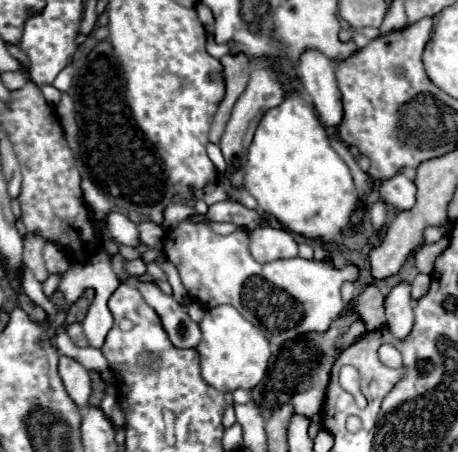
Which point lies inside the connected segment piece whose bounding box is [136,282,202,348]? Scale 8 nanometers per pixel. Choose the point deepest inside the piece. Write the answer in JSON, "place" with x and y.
{"place":[183,333]}

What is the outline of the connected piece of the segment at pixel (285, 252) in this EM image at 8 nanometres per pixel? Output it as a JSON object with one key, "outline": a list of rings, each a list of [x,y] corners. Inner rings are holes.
{"outline":[[[254,228],[250,232],[250,252],[256,262],[274,262],[298,256],[298,244],[284,228]]]}

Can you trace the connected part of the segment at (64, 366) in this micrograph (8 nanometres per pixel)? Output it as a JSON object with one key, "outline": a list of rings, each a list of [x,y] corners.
{"outline":[[[60,356],[58,372],[60,372],[60,378],[66,386],[68,396],[78,404],[78,408],[86,406],[90,392],[92,392],[90,372],[80,362],[76,362],[74,358],[68,358],[68,356]]]}

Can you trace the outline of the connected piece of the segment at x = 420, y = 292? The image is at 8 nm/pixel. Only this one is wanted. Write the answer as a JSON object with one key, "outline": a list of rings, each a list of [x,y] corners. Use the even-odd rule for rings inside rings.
{"outline":[[[418,274],[412,282],[412,298],[420,298],[424,296],[424,292],[428,290],[428,284],[430,284],[430,276],[428,274]]]}

